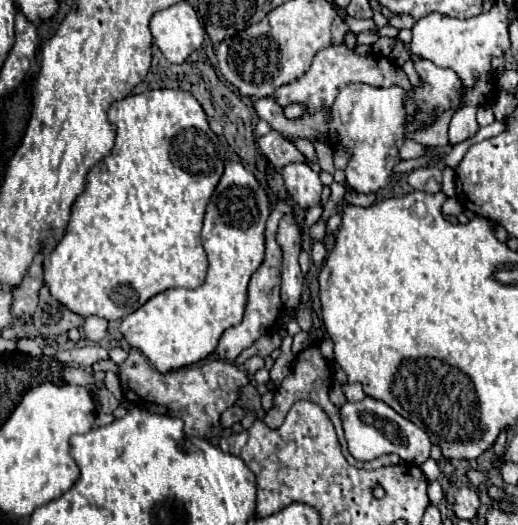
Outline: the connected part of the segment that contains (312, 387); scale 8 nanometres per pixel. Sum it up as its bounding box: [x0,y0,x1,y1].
[265,346,401,470]

